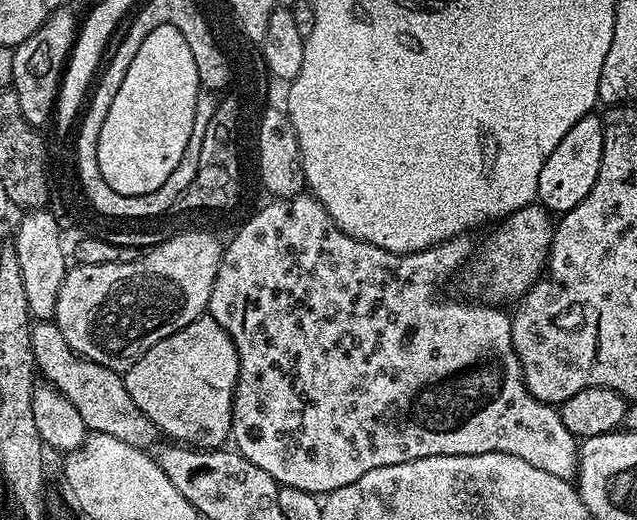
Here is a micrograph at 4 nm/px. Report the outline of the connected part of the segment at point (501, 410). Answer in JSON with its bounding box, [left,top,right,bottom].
[207,193,580,497]

